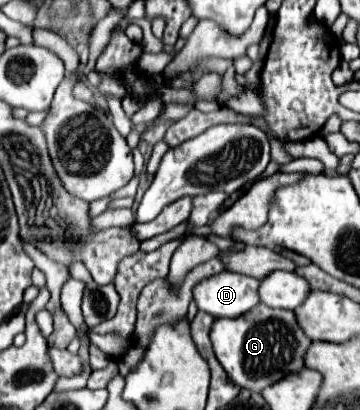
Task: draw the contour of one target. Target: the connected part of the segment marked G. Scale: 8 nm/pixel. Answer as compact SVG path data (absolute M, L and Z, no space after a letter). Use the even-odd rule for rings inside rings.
M258 304L238 318L218 318L212 326L210 340L228 378L236 382L236 386L252 392L262 392L284 376L300 372L304 368L304 354L312 344L300 324L296 324L292 310L268 308L266 304Z

